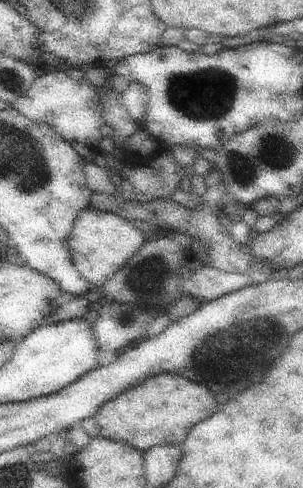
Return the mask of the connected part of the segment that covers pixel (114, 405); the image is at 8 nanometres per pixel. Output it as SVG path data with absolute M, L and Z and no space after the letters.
M160 373L145 383L129 388L114 400L102 406L97 414L100 435L124 441L143 454L156 445L181 447L193 426L216 412L215 394L200 383L188 380L178 373Z

